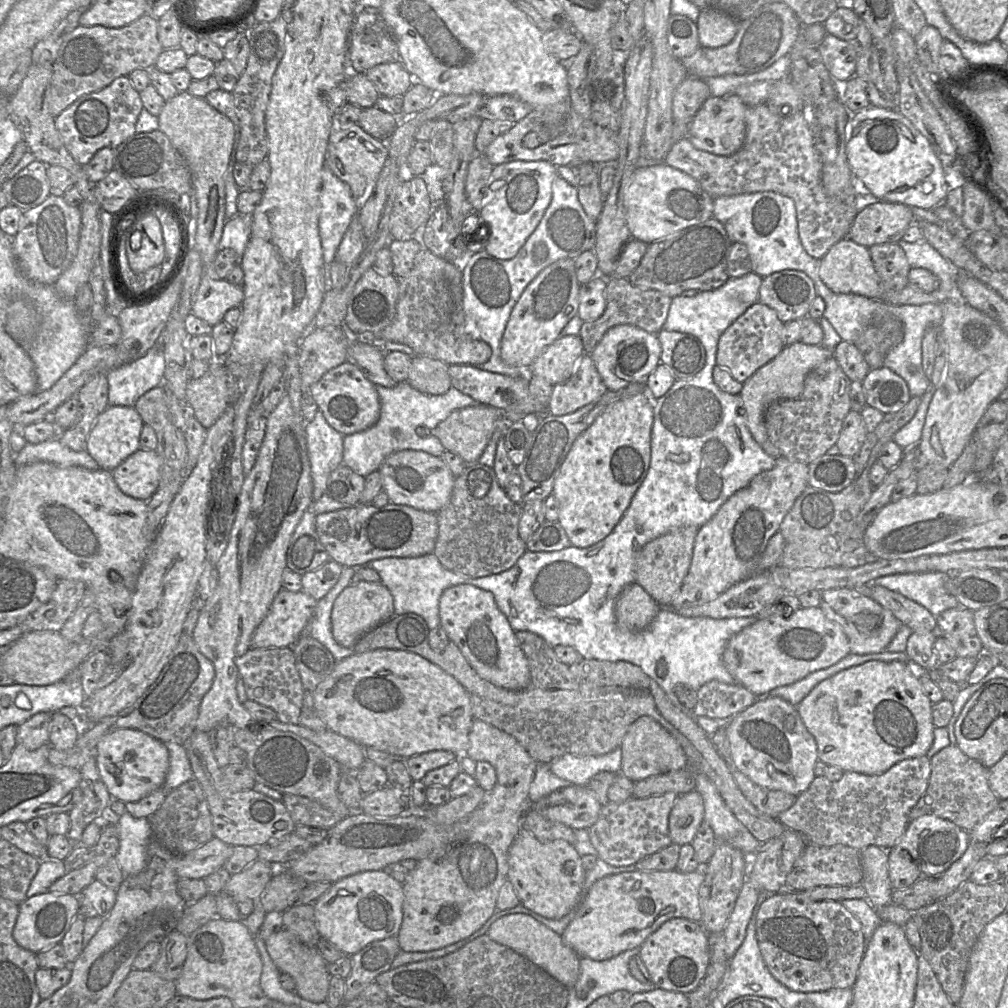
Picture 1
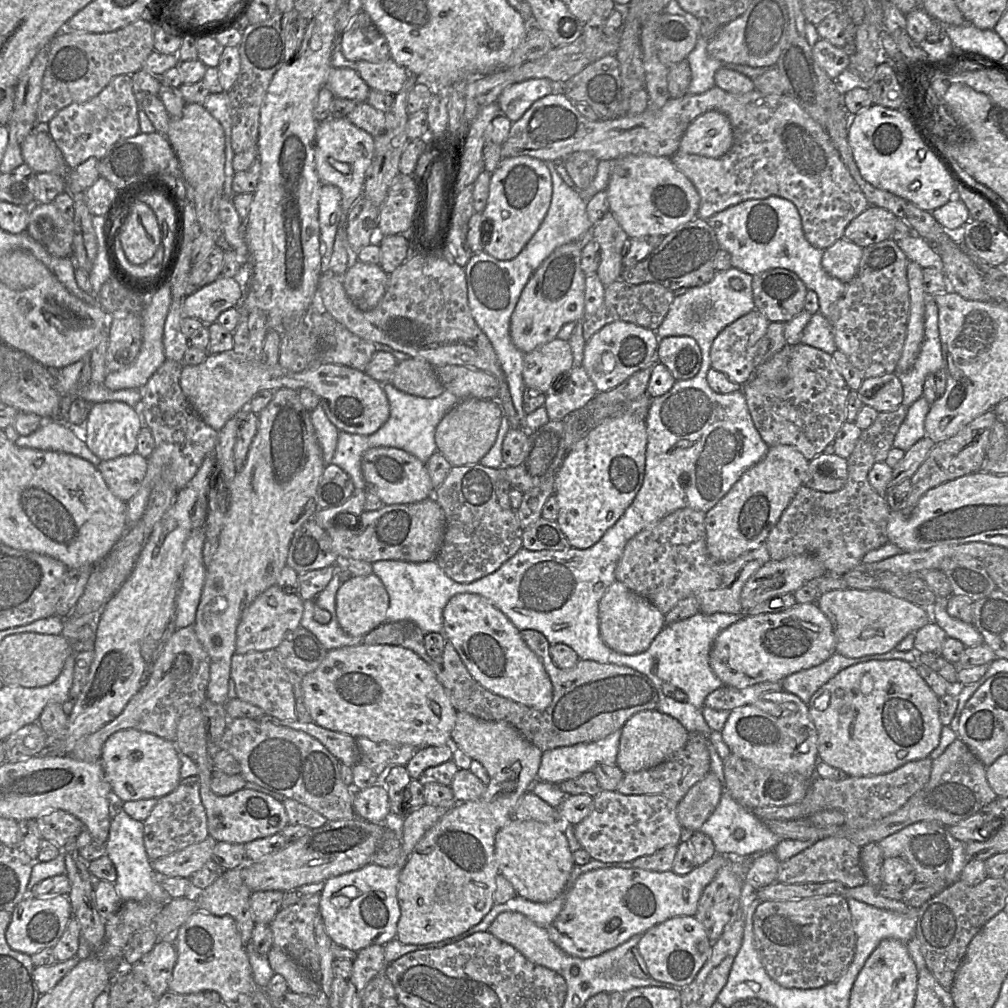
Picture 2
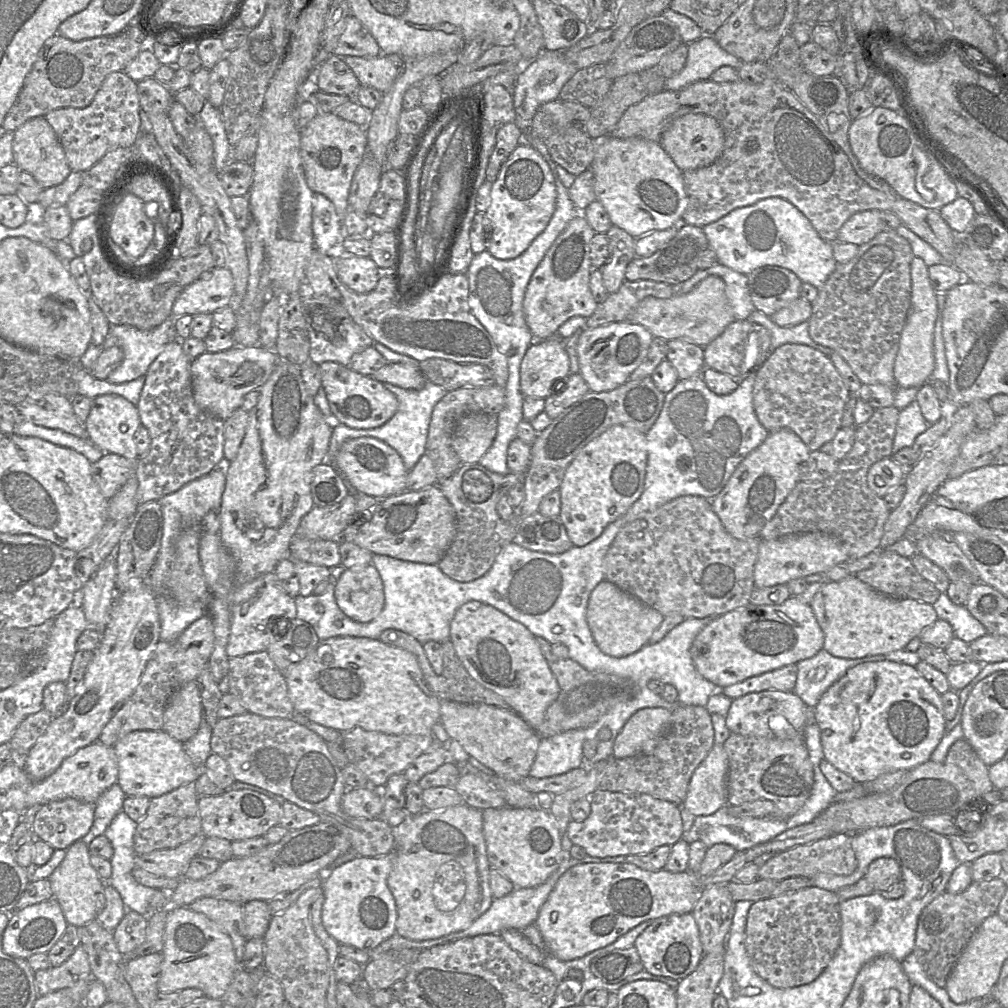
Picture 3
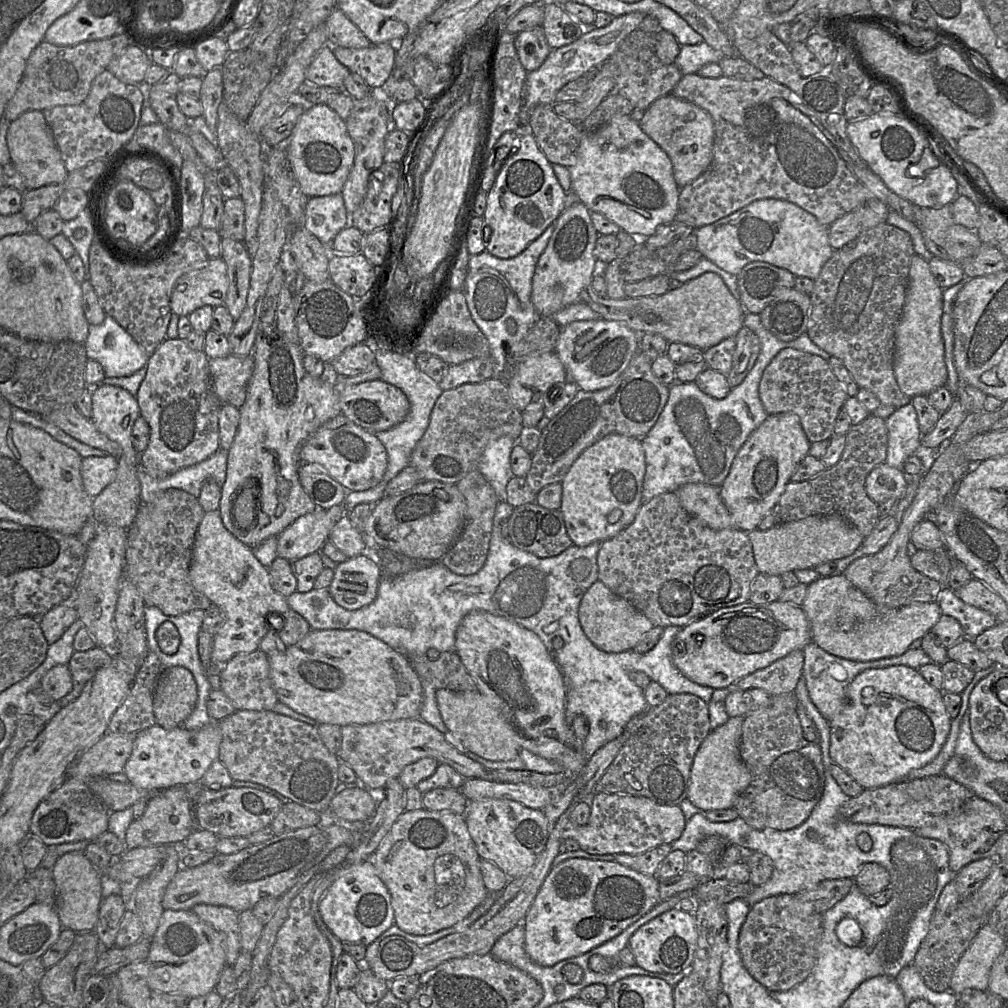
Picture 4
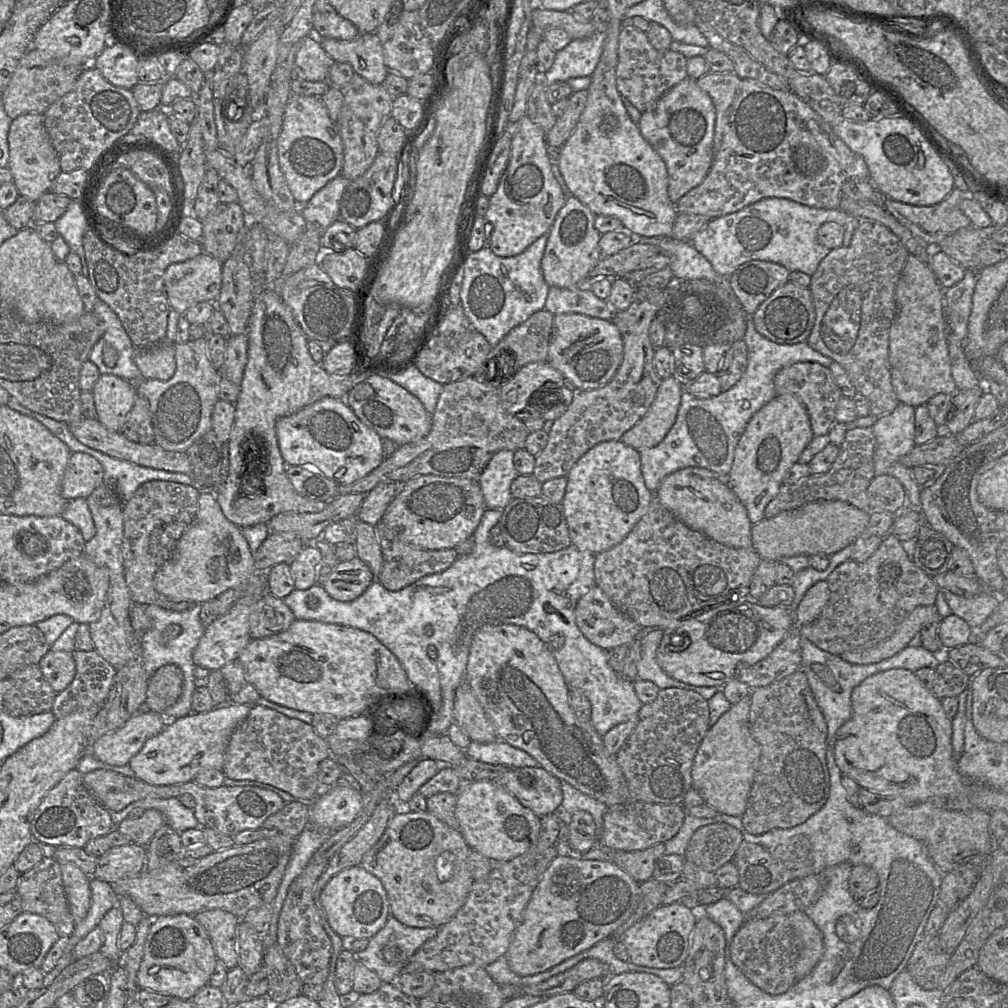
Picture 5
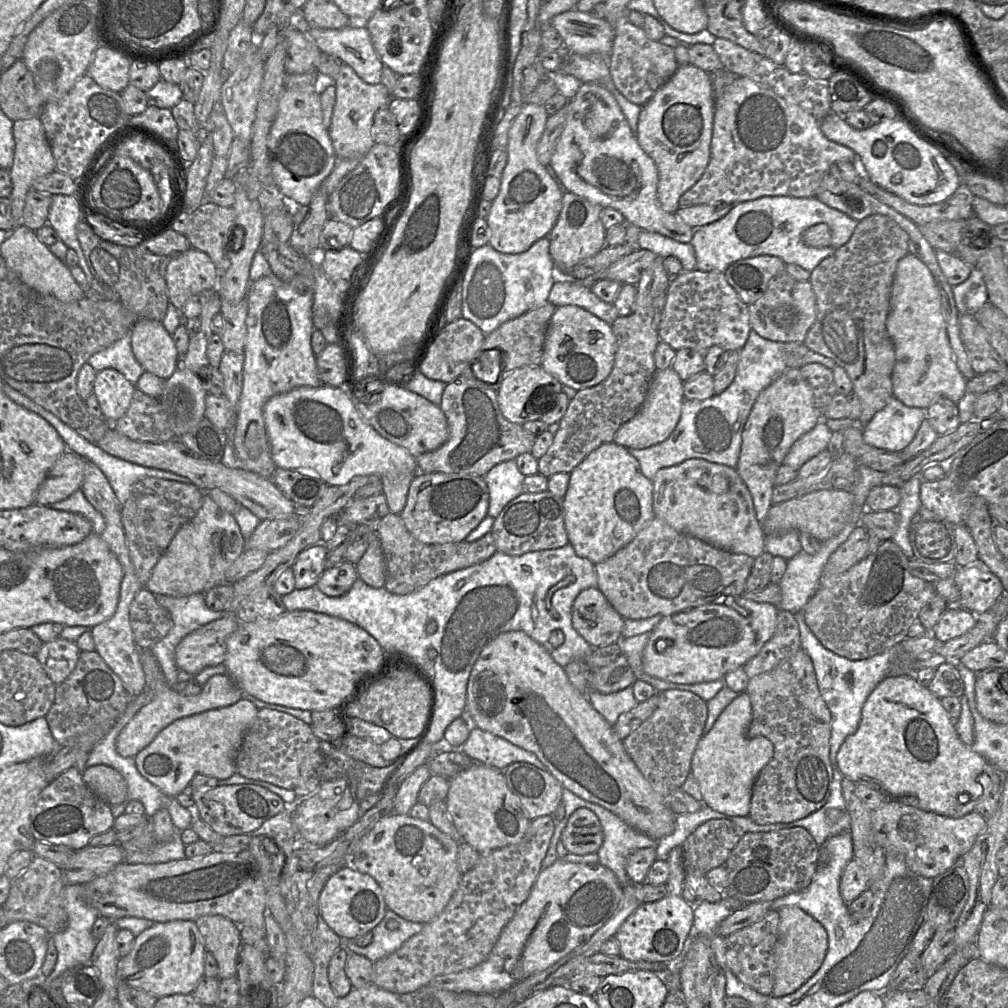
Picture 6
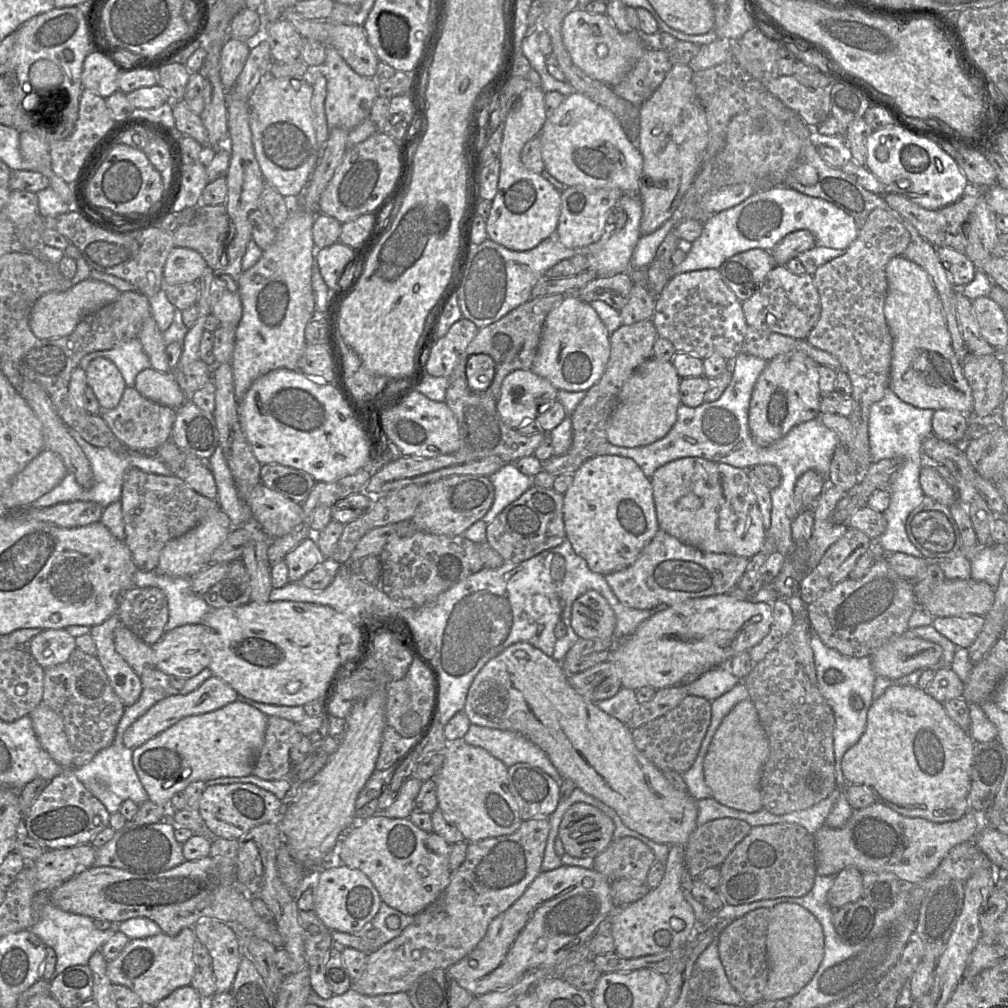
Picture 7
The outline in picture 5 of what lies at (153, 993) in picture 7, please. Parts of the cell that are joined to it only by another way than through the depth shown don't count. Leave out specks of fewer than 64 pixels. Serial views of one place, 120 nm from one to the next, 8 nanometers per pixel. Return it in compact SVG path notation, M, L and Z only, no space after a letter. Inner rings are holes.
M193 915L155 917L144 945L137 972L137 986L171 998L191 1000L209 983L216 961L217 957L207 932Z

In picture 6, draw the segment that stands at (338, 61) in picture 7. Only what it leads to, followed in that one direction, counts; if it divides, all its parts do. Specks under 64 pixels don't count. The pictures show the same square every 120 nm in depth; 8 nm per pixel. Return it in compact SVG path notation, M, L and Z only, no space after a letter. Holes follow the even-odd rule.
M342 63L335 79L336 99L333 108L329 135L338 159L361 158L375 144L372 126L375 112L387 106L392 98L391 91L382 82L370 84L365 82L346 63Z

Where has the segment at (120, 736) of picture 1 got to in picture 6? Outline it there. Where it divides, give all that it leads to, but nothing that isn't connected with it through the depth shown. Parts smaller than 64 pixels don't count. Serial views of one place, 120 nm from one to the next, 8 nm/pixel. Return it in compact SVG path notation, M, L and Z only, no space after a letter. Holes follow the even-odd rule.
M247 699L233 705L182 717L164 728L134 757L138 772L169 797L182 793L196 775L225 780L236 774L235 757L258 709Z

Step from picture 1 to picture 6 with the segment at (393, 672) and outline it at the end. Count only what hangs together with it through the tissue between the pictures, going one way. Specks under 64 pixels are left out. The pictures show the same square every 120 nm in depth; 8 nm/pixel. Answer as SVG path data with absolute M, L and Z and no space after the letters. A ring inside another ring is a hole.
M296 610L287 611L276 619L258 619L253 622L240 622L237 630L227 639L226 657L223 664L226 667L227 674L244 694L249 694L269 704L277 704L300 710L308 710L310 712L325 711L332 710L333 707L339 704L351 693L353 687L358 682L363 680L367 674L372 673L379 668L383 650L384 649L381 647L379 642L367 631L355 624L352 624L351 622L313 611Z

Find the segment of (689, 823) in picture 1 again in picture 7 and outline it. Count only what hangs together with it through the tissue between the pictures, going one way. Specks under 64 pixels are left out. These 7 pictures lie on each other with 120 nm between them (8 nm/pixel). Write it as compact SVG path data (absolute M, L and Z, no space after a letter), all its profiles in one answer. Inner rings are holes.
M750 699L736 704L723 718L704 758L703 772L712 796L720 804L748 813L763 808L760 783L770 746L755 705Z

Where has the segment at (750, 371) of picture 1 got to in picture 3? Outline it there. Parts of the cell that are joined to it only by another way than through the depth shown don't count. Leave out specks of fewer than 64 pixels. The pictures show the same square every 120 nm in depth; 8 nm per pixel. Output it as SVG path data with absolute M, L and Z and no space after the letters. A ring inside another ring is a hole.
M748 319L735 320L703 350L706 367L725 373L731 378L741 376L746 340L753 324Z

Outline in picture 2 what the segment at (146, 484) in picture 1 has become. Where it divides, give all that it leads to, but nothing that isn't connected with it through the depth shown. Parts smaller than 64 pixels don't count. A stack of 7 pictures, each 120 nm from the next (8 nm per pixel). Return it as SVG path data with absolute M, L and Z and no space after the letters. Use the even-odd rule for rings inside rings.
M134 452L101 461L97 468L112 493L127 502L141 487L147 471L147 458Z

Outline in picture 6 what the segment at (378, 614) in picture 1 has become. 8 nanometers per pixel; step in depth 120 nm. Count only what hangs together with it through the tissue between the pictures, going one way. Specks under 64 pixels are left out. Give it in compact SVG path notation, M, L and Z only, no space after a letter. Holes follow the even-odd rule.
M346 561L325 569L316 586L329 597L339 597L351 589L358 577L356 565Z

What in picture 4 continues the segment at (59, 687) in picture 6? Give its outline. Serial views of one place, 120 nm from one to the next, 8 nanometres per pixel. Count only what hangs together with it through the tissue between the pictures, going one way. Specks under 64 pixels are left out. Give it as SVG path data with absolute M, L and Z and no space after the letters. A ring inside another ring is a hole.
M97 645L86 651L74 651L68 663L72 689L56 702L64 707L75 701L86 683L93 678L100 668L109 665L112 658L112 651L106 651Z

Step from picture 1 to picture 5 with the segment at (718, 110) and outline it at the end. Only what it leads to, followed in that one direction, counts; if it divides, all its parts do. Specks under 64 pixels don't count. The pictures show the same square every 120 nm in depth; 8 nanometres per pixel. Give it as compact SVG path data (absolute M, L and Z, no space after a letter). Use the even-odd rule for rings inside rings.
M686 77L670 88L650 109L641 113L637 123L643 138L653 147L665 163L668 173L667 194L675 206L683 195L703 181L712 164L715 108L711 97L697 85L696 80Z

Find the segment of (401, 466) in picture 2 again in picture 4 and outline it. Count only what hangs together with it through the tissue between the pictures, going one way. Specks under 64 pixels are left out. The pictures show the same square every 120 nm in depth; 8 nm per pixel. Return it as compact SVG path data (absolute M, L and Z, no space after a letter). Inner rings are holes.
M343 414L325 422L308 438L300 449L300 460L321 465L334 480L352 491L375 487L382 480L388 464L387 452L380 440Z

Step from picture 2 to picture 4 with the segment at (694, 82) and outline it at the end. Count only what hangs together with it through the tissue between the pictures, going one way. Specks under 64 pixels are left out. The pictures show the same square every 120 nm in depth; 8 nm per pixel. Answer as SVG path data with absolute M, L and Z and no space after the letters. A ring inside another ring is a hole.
M705 41L695 45L682 45L675 65L683 76L696 74L707 63L718 63L725 55L713 49Z

